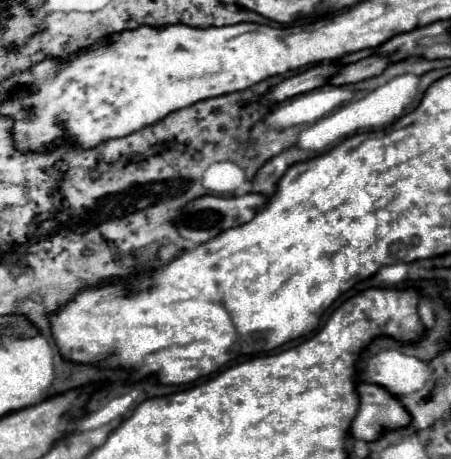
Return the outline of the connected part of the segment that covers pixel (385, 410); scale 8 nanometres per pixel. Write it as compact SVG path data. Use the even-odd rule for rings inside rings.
M360 382L356 384L358 392L358 412L350 424L350 436L372 442L386 428L400 428L410 422L408 412L398 402L396 396L386 392L382 386Z

